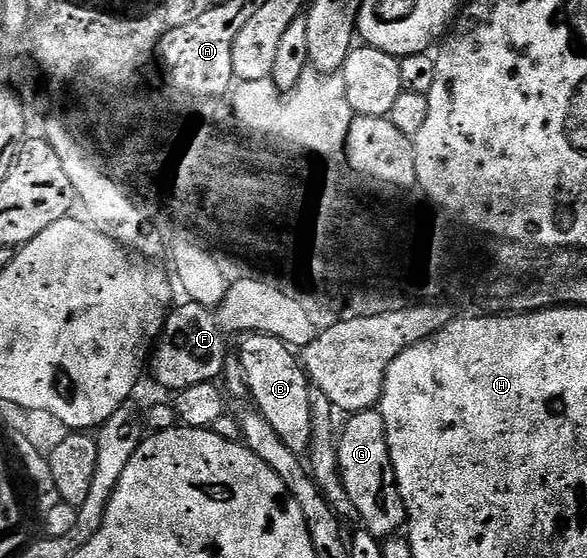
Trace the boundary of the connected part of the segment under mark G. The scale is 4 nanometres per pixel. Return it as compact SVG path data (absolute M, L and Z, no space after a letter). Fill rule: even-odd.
M376 408L364 413L354 413L345 426L340 426L337 439L337 472L341 478L343 497L353 504L361 516L360 524L373 537L388 539L402 532L406 524L405 504L397 491L397 480L393 475L393 464L389 461L389 448L385 424Z

